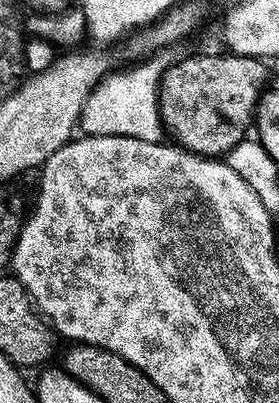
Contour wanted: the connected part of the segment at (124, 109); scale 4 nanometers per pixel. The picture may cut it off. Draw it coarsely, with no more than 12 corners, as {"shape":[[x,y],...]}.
{"shape":[[158,56],[99,81],[87,136],[165,140]]}

